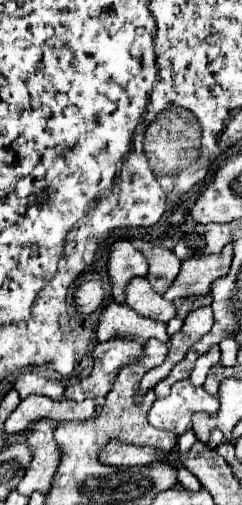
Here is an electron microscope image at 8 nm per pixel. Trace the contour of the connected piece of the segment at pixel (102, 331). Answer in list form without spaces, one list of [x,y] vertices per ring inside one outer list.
[[[116,301],[104,307],[96,333],[98,333],[98,341],[110,341],[114,337],[128,337],[140,345],[146,345],[148,339],[158,339],[162,343],[168,343],[164,323],[142,317],[128,305],[118,305]]]

